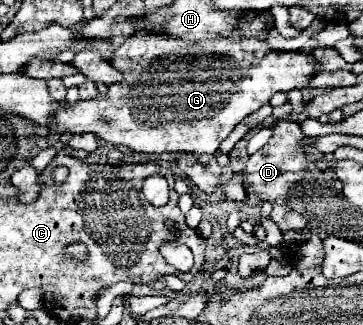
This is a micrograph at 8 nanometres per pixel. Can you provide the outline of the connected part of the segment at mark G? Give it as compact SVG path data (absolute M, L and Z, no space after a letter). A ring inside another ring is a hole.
M134 33L134 35L146 35L152 39L126 39L112 55L112 65L122 71L124 81L114 83L106 89L106 93L100 93L98 97L90 99L90 101L78 101L70 107L62 107L56 113L52 113L48 117L48 129L52 129L54 133L72 133L72 135L84 135L84 133L94 133L96 139L106 141L106 143L114 143L114 145L126 145L132 151L144 151L144 153L164 153L164 151L198 151L198 153L214 153L218 151L218 145L224 137L230 135L230 131L236 127L236 123L240 123L246 115L258 111L262 105L266 105L270 101L270 97L276 91L290 91L290 89L304 89L308 87L308 79L316 73L314 69L314 59L306 53L300 51L278 51L272 49L266 41L262 39L208 39L204 43L184 43L184 41L174 41L174 39L160 39L158 35L148 35L148 33Z

